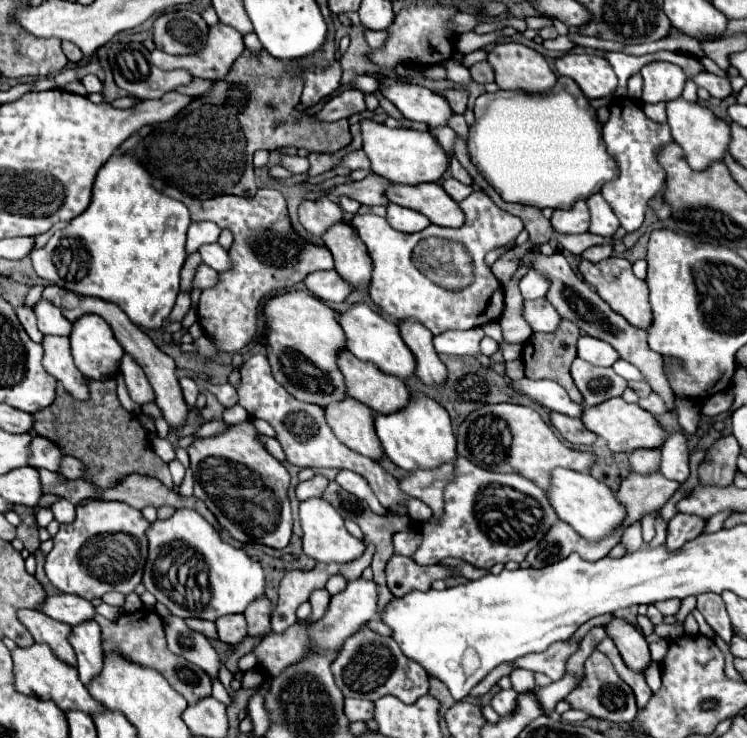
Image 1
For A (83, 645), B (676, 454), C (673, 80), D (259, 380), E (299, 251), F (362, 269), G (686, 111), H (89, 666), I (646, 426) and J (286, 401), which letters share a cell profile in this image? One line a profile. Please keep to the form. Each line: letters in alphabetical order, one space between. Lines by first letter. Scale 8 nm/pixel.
A H
B
C
D J
E
F
G
I

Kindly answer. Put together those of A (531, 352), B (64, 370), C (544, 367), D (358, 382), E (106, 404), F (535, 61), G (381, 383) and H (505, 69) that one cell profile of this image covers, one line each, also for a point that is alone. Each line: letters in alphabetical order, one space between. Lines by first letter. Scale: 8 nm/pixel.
A C
B
D G
E
F H

